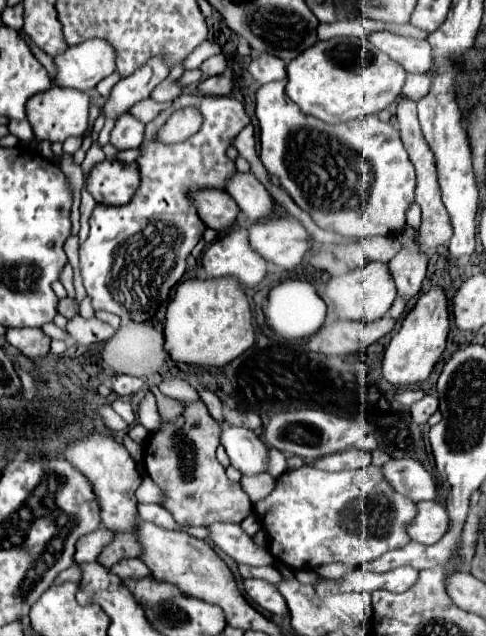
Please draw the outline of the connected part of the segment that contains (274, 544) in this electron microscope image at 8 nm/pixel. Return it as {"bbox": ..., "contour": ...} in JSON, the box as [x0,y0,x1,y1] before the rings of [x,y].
{"bbox":[253,463,415,571],"contour":[[[305,463],[299,469],[285,471],[275,481],[275,489],[265,499],[253,503],[253,511],[259,517],[263,529],[267,529],[269,551],[277,563],[295,571],[313,571],[327,563],[345,563],[349,569],[355,569],[357,565],[375,561],[383,553],[401,549],[411,541],[405,533],[405,523],[415,517],[415,503],[395,493],[375,465],[359,467],[355,471],[331,473],[315,467],[313,463]]]}

